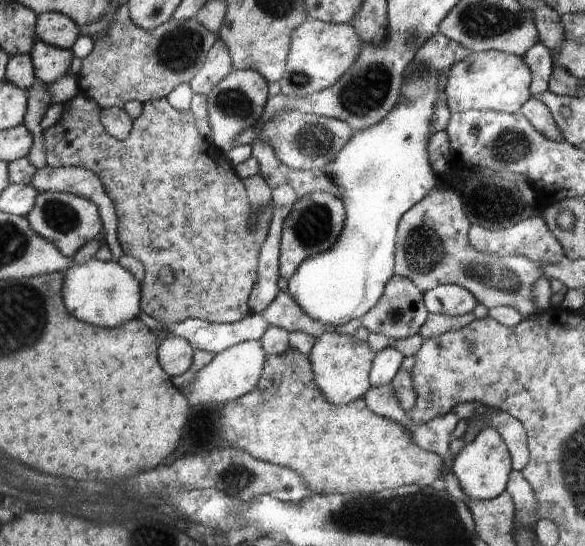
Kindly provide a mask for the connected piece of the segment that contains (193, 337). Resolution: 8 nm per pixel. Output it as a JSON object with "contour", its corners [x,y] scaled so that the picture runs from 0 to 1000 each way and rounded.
{"contour":[[[429,571],[412,588],[395,593],[369,593],[325,582],[313,592],[303,592],[292,612],[321,625],[332,641],[369,652],[405,628],[444,623],[460,597],[448,573]]]}

